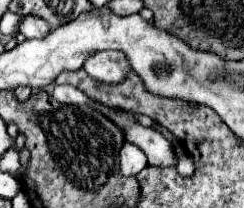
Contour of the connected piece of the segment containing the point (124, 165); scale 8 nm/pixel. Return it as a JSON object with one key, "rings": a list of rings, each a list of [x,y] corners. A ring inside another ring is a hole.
{"rings":[[[125,142],[121,148],[121,174],[137,176],[147,166],[147,156],[133,144]]]}

